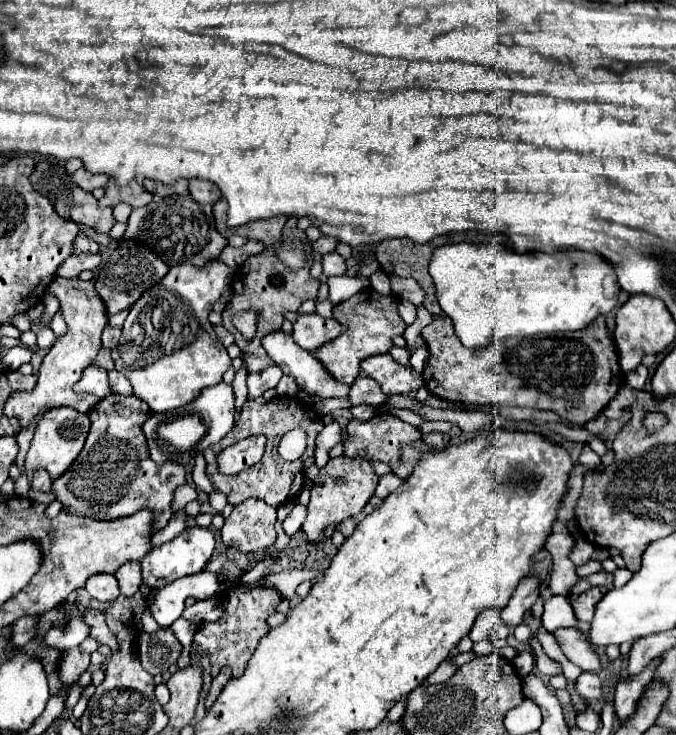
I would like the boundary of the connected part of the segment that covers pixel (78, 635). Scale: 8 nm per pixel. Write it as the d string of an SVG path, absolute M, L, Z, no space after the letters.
M74 617L64 629L50 629L50 633L44 637L44 643L64 653L72 647L78 647L88 635L90 635L90 625L82 617Z

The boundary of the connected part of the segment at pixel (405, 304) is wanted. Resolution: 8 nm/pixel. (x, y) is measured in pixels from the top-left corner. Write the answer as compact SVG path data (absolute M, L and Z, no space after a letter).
M400 300L398 313L407 326L411 325L416 319L416 308L407 300Z

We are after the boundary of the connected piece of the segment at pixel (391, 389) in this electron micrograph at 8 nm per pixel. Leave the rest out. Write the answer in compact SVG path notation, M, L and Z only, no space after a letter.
M390 353L372 355L364 359L360 367L382 387L386 395L408 395L424 385L424 379L418 371L396 363Z

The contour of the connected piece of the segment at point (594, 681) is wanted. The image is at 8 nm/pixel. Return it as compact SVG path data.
M582 673L576 681L576 693L584 695L586 699L602 699L604 685L600 683L600 675L598 673Z

